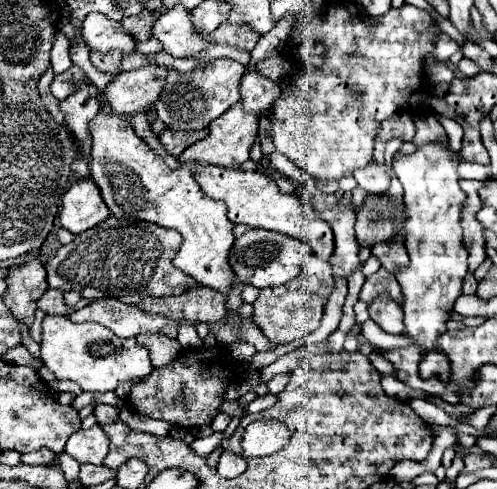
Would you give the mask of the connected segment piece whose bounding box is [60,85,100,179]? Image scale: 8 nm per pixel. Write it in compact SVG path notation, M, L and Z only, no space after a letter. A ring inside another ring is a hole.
M88 85L88 87L76 91L76 95L70 95L68 99L64 99L62 105L60 105L64 115L66 115L64 121L66 121L68 129L82 143L80 159L76 159L72 163L72 169L74 169L74 173L80 179L86 179L88 173L90 173L90 169L88 169L88 157L90 157L90 131L88 131L88 123L100 111L98 93L100 93L100 89L96 89L94 85Z

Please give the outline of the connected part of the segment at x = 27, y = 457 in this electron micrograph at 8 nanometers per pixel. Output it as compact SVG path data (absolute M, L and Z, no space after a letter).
M38 449L32 453L24 453L22 455L22 463L26 465L50 465L54 461L56 453L52 453L50 449Z

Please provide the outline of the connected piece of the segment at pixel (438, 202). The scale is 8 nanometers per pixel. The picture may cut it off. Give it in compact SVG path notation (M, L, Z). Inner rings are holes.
M440 143L422 145L422 147L418 147L418 151L412 153L412 155L396 155L396 157L394 157L394 163L392 163L396 177L398 177L401 182L404 191L403 200L404 207L406 207L404 245L406 245L406 251L408 251L408 257L410 257L408 265L396 267L396 279L398 279L400 287L402 287L402 299L404 299L404 301L402 301L402 309L404 309L404 331L402 331L402 335L410 337L410 339L414 341L414 345L422 349L422 355L424 355L426 351L436 351L436 339L438 339L442 333L446 333L446 321L450 319L450 313L452 313L452 309L454 309L454 301L462 295L462 281L464 281L464 275L468 273L468 263L466 263L468 251L466 251L466 247L462 245L462 227L460 227L460 209L462 209L464 199L466 199L466 193L464 193L464 191L460 189L460 185L458 185L458 173L456 173L456 171L458 171L458 163L460 163L460 159L456 157L456 153L454 153L450 147L444 147L444 145L440 145Z

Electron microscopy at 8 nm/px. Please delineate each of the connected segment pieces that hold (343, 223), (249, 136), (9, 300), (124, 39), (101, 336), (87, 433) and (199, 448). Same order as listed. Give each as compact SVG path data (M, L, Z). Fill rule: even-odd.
M334 203L330 209L326 209L326 213L322 213L322 217L332 225L334 241L336 241L334 253L330 257L330 265L336 275L346 277L358 265L360 245L356 241L356 231L354 231L356 213L350 207L338 211L336 205L338 203Z
M238 101L234 107L230 107L228 113L222 117L214 119L210 123L210 133L202 141L196 141L192 147L188 147L178 161L180 163L210 163L210 165L220 165L220 167L240 167L246 159L250 159L250 147L254 145L258 135L258 115L244 113L242 103Z
M38 251L34 253L36 255L32 261L10 269L10 275L6 277L8 289L2 297L6 307L12 311L16 323L24 323L28 329L34 323L36 301L48 289L42 257L38 255Z
M100 13L86 15L82 23L82 37L90 49L102 53L110 49L122 49L122 53L132 53L136 49L134 39L122 29L122 25L118 21L106 19Z
M62 315L44 317L40 357L56 379L70 379L92 393L114 391L122 381L140 381L154 371L148 351L136 345L136 339L120 339L98 323L74 323Z
M100 425L90 429L80 429L66 443L66 453L70 453L78 463L94 463L102 465L108 453L108 435Z
M212 433L212 435L208 435L208 437L194 439L194 441L190 443L190 447L192 447L192 451L194 451L196 455L208 457L208 455L216 449L216 445L218 445L220 441L222 441L222 435L220 435L220 433Z

